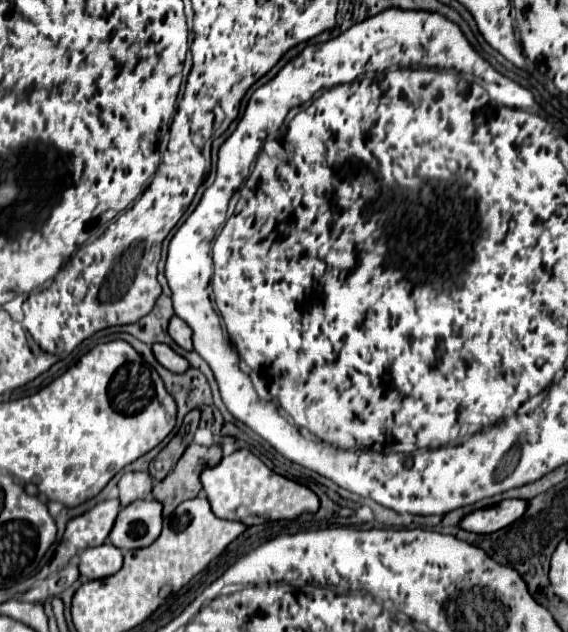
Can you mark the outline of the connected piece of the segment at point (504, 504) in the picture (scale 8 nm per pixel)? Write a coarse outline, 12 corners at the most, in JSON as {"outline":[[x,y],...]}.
{"outline":[[527,500],[499,504],[461,520],[477,534],[497,532],[527,510]]}

